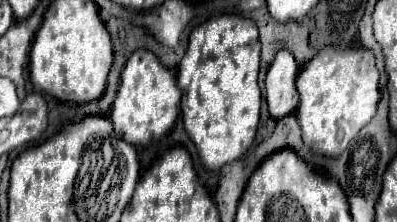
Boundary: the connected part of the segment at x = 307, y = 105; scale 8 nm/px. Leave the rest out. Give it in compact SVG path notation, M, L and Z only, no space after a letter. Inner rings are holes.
M329 47L305 63L297 77L299 105L297 119L301 123L305 143L329 157L341 155L349 141L375 117L379 103L379 73L371 51L361 47L337 49Z

